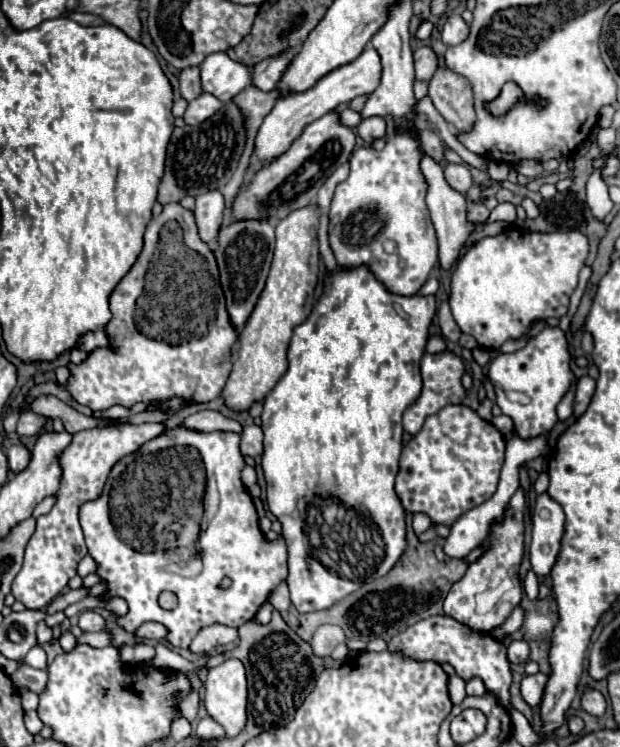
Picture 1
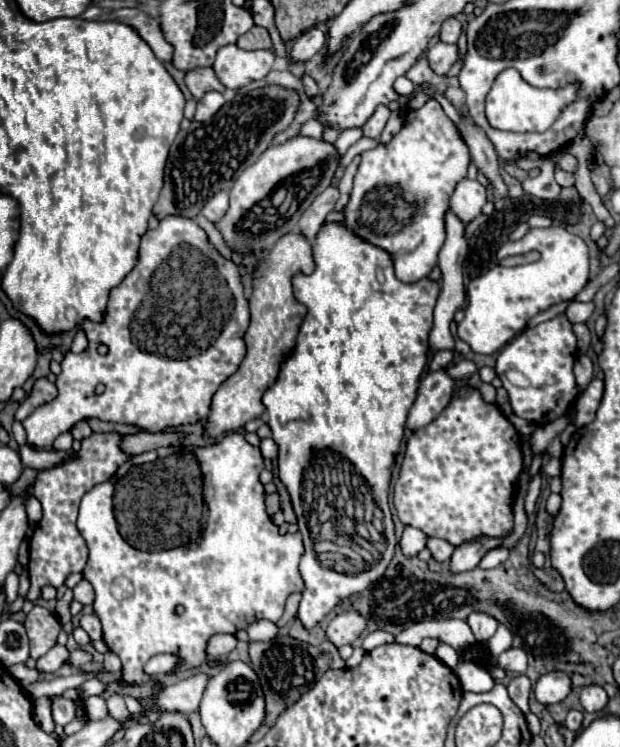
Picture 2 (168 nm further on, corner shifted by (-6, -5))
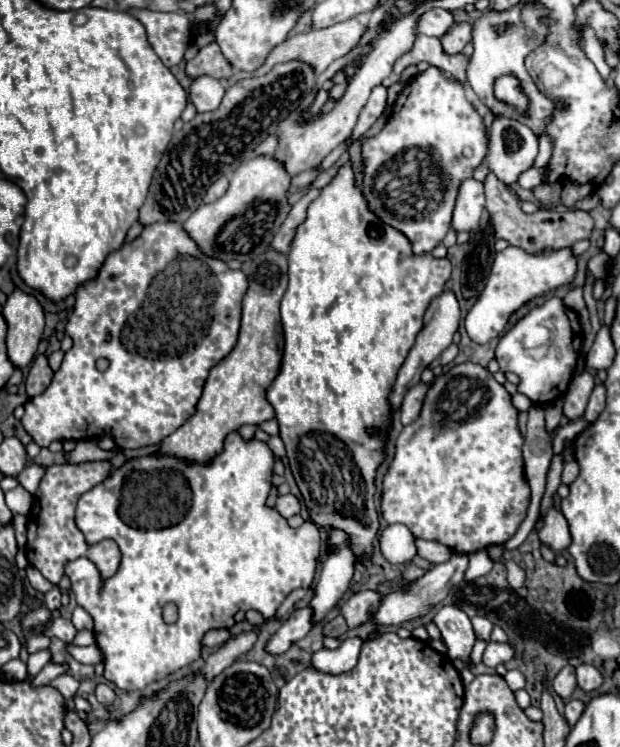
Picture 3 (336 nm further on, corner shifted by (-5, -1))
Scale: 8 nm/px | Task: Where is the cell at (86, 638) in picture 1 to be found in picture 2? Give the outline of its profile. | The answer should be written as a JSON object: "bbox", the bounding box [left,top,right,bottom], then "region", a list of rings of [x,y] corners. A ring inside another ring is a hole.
{"bbox":[67,649,91,667],"region":[[[77,649],[77,651],[73,651],[69,657],[67,657],[67,665],[73,665],[73,667],[81,667],[81,665],[85,665],[85,663],[89,663],[91,661],[91,655],[89,653],[85,653],[85,651],[81,651],[81,649]]]}

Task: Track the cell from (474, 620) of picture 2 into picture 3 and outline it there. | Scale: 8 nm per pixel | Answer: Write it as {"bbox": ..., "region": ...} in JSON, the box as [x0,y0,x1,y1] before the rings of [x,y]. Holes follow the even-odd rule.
{"bbox":[472,617,492,641],"region":[[[472,617],[472,625],[474,625],[474,631],[476,631],[476,637],[478,639],[484,639],[484,641],[490,641],[490,633],[492,633],[492,623],[484,617]]]}

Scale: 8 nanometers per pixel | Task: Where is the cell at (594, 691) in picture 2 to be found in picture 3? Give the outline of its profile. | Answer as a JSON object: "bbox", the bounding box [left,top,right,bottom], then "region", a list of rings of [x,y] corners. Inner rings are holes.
{"bbox":[576,665,602,691],"region":[[[592,665],[576,667],[576,679],[578,679],[578,687],[582,691],[594,691],[594,689],[598,689],[602,685],[602,675]]]}

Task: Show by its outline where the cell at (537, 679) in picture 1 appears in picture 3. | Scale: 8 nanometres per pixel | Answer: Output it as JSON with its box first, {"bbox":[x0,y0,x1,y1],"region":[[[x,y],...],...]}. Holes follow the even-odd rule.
{"bbox":[552,667,576,699],"region":[[[574,667],[560,669],[560,673],[552,679],[552,687],[554,687],[554,691],[562,699],[568,699],[572,695],[572,691],[576,689],[576,673],[574,673]]]}

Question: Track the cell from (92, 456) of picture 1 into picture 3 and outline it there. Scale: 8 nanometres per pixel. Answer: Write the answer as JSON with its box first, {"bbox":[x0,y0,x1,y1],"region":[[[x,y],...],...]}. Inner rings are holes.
{"bbox":[26,461,120,585],"region":[[[110,461],[102,463],[80,463],[80,465],[52,465],[46,469],[44,477],[40,479],[40,485],[34,495],[34,507],[28,517],[36,517],[32,525],[28,525],[28,543],[26,543],[26,557],[32,567],[36,567],[50,583],[58,585],[58,581],[64,575],[64,567],[82,557],[88,555],[90,560],[98,567],[105,579],[118,569],[120,563],[120,550],[117,544],[108,539],[100,542],[96,547],[86,545],[82,531],[74,523],[74,509],[82,493],[92,489],[96,483],[102,483],[112,471]]]}

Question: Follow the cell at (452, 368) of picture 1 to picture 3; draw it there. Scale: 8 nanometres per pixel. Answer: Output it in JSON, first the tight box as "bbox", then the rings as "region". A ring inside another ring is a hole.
{"bbox":[400,381,430,425],"region":[[[420,381],[420,383],[416,383],[416,385],[408,391],[408,395],[404,397],[402,407],[400,407],[400,411],[402,411],[402,425],[410,425],[410,423],[414,423],[414,421],[418,419],[428,389],[430,389],[430,385]]]}

